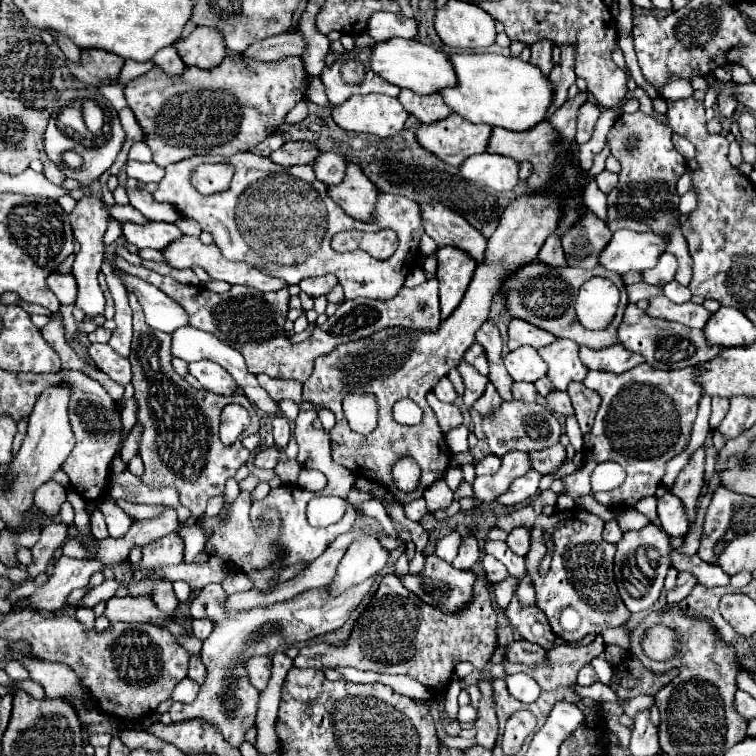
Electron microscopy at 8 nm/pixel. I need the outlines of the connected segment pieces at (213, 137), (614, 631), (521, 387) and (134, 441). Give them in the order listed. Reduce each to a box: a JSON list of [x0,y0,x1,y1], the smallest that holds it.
[[126,57,310,165],[601,627,630,649],[512,383,538,403],[120,425,140,463]]

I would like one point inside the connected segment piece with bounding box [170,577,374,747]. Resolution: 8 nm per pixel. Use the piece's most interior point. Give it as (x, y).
(227, 700)

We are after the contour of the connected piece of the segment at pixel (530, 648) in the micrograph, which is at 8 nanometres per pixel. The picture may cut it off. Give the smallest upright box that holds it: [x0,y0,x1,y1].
[508,641,546,663]

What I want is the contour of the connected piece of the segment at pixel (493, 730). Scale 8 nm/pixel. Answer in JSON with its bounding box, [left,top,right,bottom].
[474,679,498,749]

